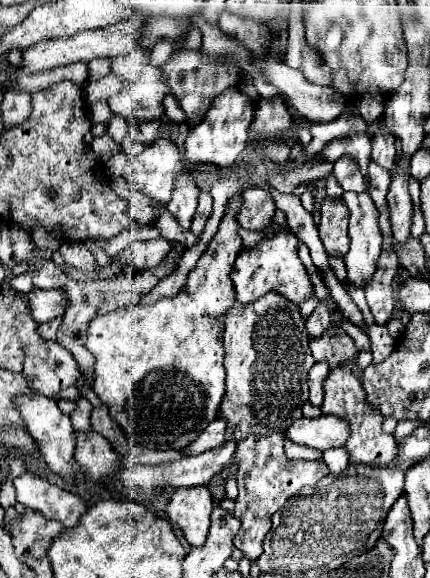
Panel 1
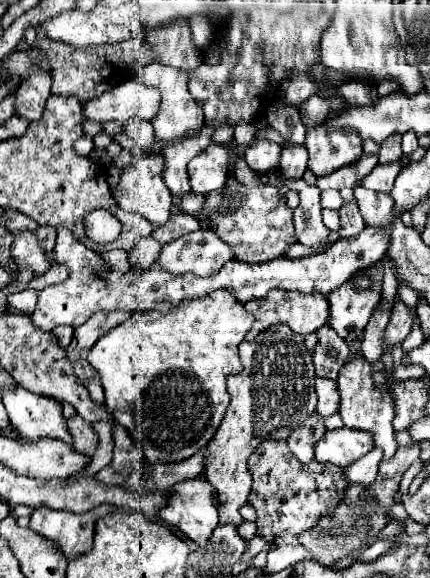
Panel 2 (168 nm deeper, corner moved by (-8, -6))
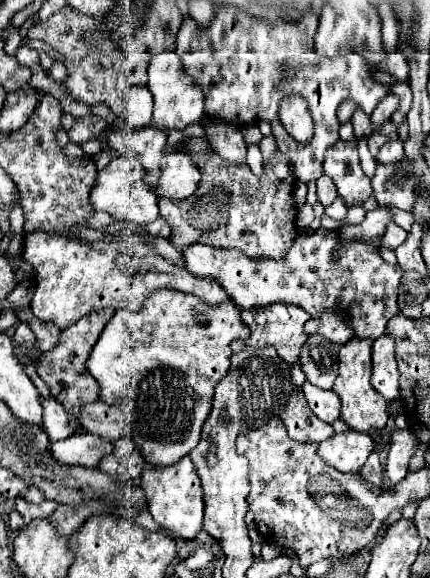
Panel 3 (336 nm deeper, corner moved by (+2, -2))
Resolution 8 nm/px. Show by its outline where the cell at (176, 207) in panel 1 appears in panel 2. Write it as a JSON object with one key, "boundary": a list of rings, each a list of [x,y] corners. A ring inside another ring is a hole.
{"boundary":[[[206,124],[198,136],[188,136],[182,140],[176,140],[168,146],[162,148],[164,156],[164,168],[162,168],[162,180],[170,188],[172,194],[184,194],[188,192],[188,174],[186,174],[186,164],[212,142],[214,126]]]}

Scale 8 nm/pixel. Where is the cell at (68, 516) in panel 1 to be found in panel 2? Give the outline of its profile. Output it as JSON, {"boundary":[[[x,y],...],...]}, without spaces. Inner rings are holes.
{"boundary":[[[102,504],[86,514],[72,514],[66,510],[50,510],[40,506],[30,518],[30,528],[54,542],[68,560],[74,560],[92,550],[96,522],[114,510],[116,508],[110,504]]]}

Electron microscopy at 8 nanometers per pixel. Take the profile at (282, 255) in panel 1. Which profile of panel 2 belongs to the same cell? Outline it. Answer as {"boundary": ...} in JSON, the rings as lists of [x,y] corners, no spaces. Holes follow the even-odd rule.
{"boundary":[[[272,290],[272,294],[268,294],[268,298],[260,298],[256,302],[246,302],[244,308],[256,318],[254,328],[246,334],[248,342],[252,342],[256,338],[256,334],[260,334],[276,324],[286,324],[292,332],[296,332],[300,336],[308,336],[312,332],[318,332],[328,322],[328,300],[324,294],[292,294],[292,292],[284,292],[284,290]]]}

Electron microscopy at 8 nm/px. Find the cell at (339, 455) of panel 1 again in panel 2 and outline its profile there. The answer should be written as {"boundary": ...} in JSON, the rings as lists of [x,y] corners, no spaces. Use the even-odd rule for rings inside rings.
{"boundary":[[[374,448],[372,454],[366,454],[364,458],[360,458],[360,462],[346,466],[344,476],[348,478],[348,482],[358,482],[362,486],[370,486],[376,480],[380,460],[382,460],[382,450]]]}

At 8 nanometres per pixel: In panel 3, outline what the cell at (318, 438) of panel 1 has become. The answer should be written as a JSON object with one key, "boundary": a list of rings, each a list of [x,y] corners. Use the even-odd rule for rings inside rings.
{"boundary":[[[342,432],[326,438],[318,444],[318,456],[328,466],[334,466],[340,472],[360,472],[368,454],[374,450],[374,440],[366,432]]]}

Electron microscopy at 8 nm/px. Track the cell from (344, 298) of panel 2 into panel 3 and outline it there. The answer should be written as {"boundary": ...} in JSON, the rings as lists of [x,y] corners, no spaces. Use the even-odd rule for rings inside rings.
{"boundary":[[[326,310],[326,314],[310,318],[304,330],[306,334],[322,334],[336,344],[346,344],[350,342],[350,338],[354,338],[354,330],[350,330],[350,318],[346,318],[342,310]]]}

